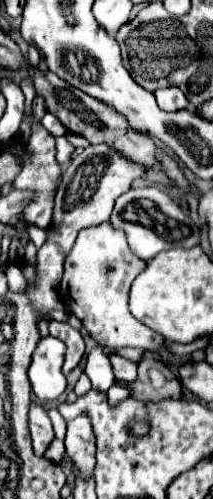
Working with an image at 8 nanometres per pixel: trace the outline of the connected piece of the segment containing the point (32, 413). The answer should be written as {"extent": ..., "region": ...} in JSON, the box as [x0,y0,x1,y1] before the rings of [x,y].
{"extent":[29,403,53,455],"region":[[[31,403],[31,409],[29,409],[29,431],[33,437],[35,455],[43,455],[47,445],[53,439],[53,427],[47,417],[47,411],[37,403]]]}

